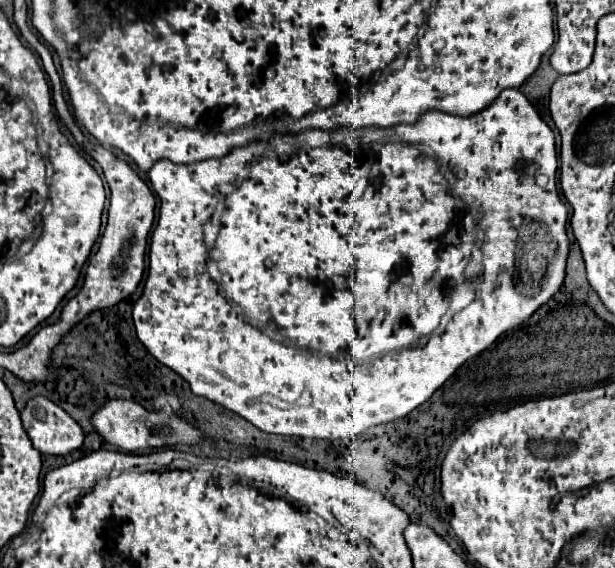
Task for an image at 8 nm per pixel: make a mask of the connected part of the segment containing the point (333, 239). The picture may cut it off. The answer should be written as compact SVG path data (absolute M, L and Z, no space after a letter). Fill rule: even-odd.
M519 90L503 92L489 108L485 108L485 112L479 112L477 116L471 116L471 118L449 116L449 114L443 114L443 112L427 112L413 126L411 124L399 124L399 126L381 128L381 130L377 130L377 128L355 128L355 130L351 130L349 136L347 136L345 130L337 130L335 140L337 140L337 136L345 138L345 142L327 146L329 140L333 140L333 134L321 132L321 130L311 130L311 132L303 132L303 134L297 134L297 136L275 136L269 142L257 142L257 144L247 144L245 148L235 148L233 152L229 152L227 156L217 158L217 160L211 158L211 160L205 160L205 162L187 164L187 166L185 164L183 166L173 164L169 160L159 160L149 170L149 180L153 184L153 190L161 198L161 210L159 210L159 222L157 222L157 228L153 232L151 248L149 248L149 274L145 278L143 294L139 296L139 300L133 306L133 322L135 322L137 338L143 342L143 346L161 364L167 364L169 368L179 372L183 378L187 378L189 384L191 384L193 394L205 396L205 398L233 410L235 414L243 416L245 420L249 420L257 428L261 428L263 432L271 432L271 434L303 436L303 438L327 438L327 440L353 438L353 436L361 434L363 430L367 430L369 426L393 422L397 418L407 416L411 410L415 410L425 400L429 400L431 394L465 360L483 352L505 330L515 328L523 320L527 320L541 304L545 304L559 290L559 286L563 282L563 276L565 276L565 260L567 260L567 252L569 252L569 240L567 240L567 234L565 234L567 208L565 208L565 204L561 204L561 200L557 196L556 172L559 168L559 159L557 158L555 134L539 118L533 104ZM419 144L429 146L435 152L437 160L431 158L431 156L421 154ZM439 162L449 168L455 182L461 182L461 196L467 202L477 206L479 216L477 216L477 224L475 224L475 242L477 242L477 246L483 254L483 270L481 270L481 276L479 276L479 288L477 288L475 300L465 310L457 312L451 318L451 322L447 324L443 334L429 336L425 346L413 346L413 342L417 338L431 334L439 326L439 320L447 310L449 292L457 284L465 282L463 268L467 266L467 260L469 260L471 250L473 250L473 220L467 214L465 206L461 204L459 196L451 192L449 182L445 180L445 176L439 172ZM525 222L543 222L543 224L547 224L547 232L549 232L551 240L557 244L557 258L553 258L551 260L553 264L547 266L547 284L539 282L531 288L523 288L517 282L517 266L515 266L519 232L521 232ZM209 262L219 264L219 270L223 274L223 286L207 274Z

